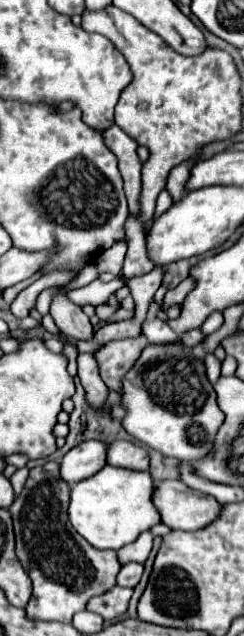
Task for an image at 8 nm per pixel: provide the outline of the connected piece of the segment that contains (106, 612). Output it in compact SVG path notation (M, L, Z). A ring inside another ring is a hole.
M115 586L109 592L105 592L103 596L95 596L87 602L87 610L103 616L103 620L115 620L119 616L125 614L127 606L129 606L129 598L133 594L133 588L123 588L123 586Z

